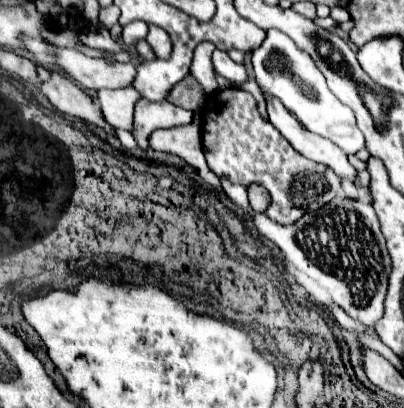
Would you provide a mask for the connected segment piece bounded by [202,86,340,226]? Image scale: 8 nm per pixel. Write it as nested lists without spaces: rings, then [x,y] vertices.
[[[230,86],[230,88],[218,90],[212,96],[208,96],[206,108],[204,108],[202,146],[204,146],[206,162],[218,178],[226,178],[232,184],[260,184],[260,186],[264,186],[270,192],[270,204],[264,210],[264,214],[282,226],[294,224],[306,212],[314,212],[316,208],[320,208],[320,204],[326,204],[328,200],[332,200],[332,194],[336,194],[340,188],[340,178],[330,168],[326,170],[326,166],[312,162],[306,156],[302,156],[300,152],[296,152],[288,144],[288,140],[284,140],[284,136],[280,136],[280,132],[276,132],[276,128],[272,128],[272,124],[266,122],[258,114],[254,96],[244,92],[242,88]]]

